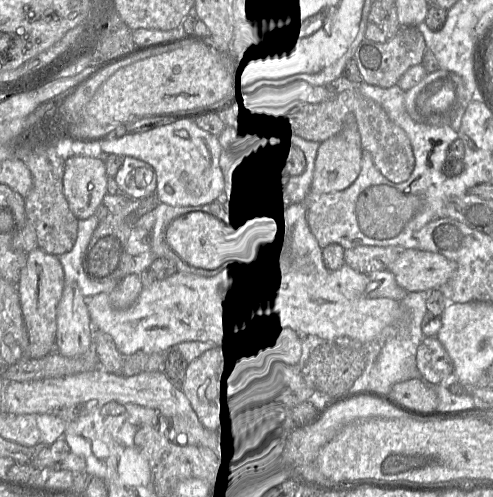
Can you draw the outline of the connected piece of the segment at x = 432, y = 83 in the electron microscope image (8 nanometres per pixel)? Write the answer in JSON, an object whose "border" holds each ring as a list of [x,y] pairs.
{"border":[[[445,70],[428,73],[416,86],[405,92],[405,108],[410,117],[425,125],[452,125],[459,132],[462,115],[468,104],[475,100],[475,93],[468,91],[463,79]]]}

